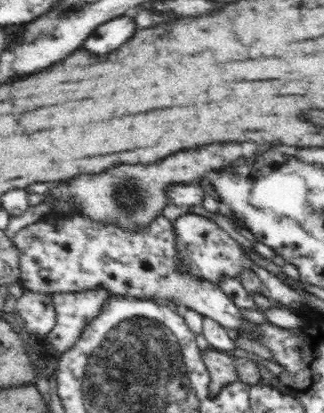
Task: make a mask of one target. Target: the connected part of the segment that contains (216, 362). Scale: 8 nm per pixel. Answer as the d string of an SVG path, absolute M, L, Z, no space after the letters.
M223 350L202 351L202 358L210 375L211 392L217 393L223 385L237 381L238 371L234 369L235 357Z

